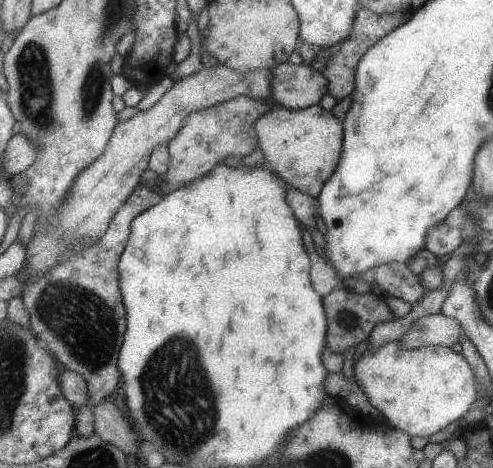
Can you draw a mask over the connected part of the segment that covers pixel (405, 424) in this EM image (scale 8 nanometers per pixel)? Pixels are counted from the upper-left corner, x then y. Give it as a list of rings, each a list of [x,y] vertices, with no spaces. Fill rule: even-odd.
[[[391,341],[377,348],[375,352],[363,352],[353,362],[353,378],[355,384],[361,386],[369,404],[381,412],[380,418],[389,426],[413,436],[431,436],[445,428],[449,423],[461,418],[463,412],[471,408],[477,400],[475,372],[469,366],[468,359],[462,353],[455,353],[447,347],[427,345],[425,347],[405,350],[400,341]]]

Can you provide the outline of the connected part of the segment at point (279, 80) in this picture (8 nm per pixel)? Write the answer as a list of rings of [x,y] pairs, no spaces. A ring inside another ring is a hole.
[[[279,63],[270,70],[270,101],[288,109],[304,109],[317,105],[326,94],[327,80],[321,71],[305,63]]]

